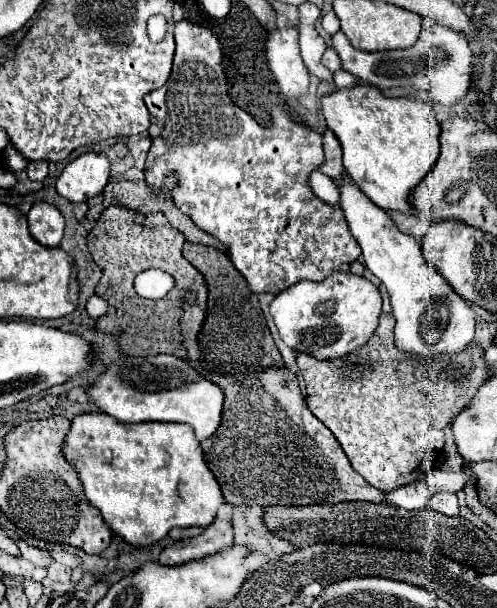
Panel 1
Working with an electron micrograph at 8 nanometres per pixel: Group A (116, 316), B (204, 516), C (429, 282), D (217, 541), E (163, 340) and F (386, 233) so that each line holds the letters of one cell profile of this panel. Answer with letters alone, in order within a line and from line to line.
A E
B
C F
D

